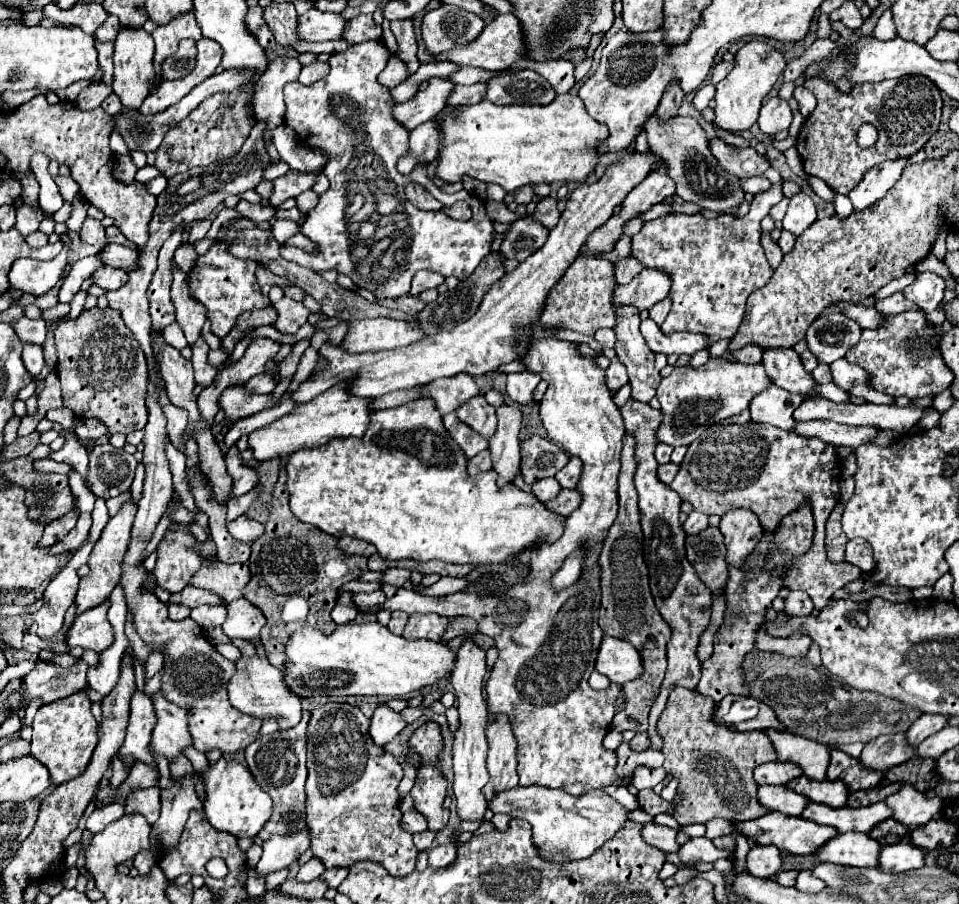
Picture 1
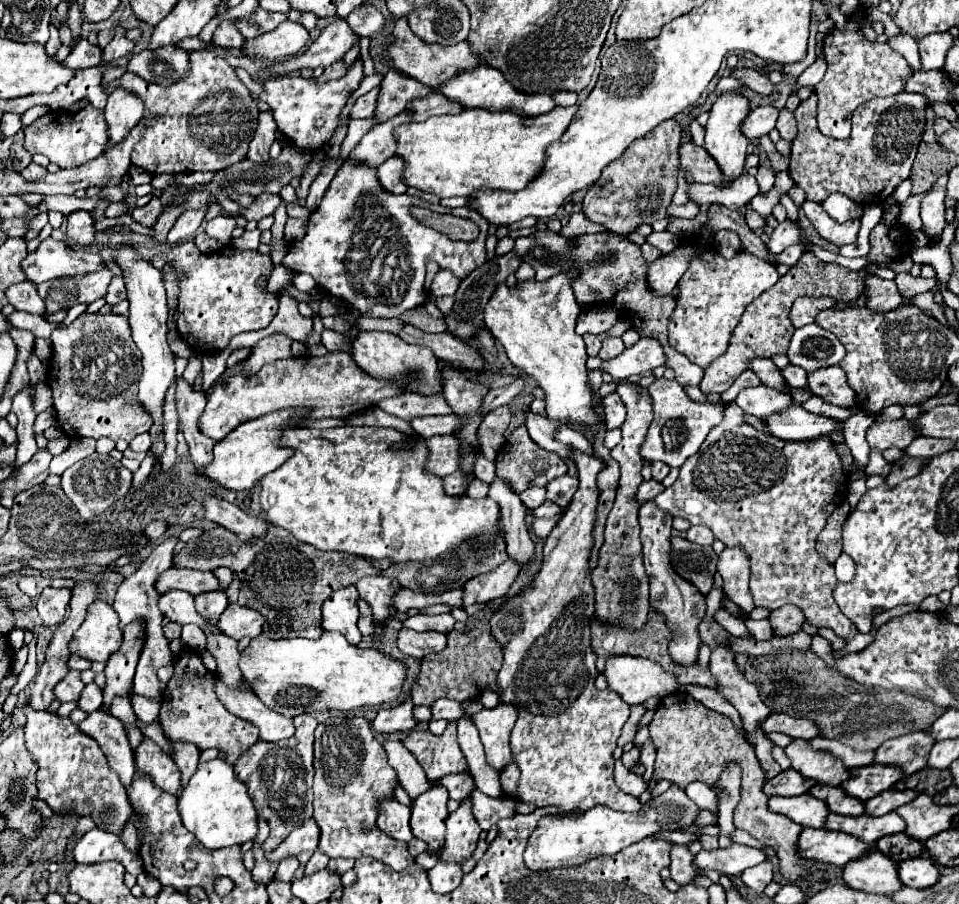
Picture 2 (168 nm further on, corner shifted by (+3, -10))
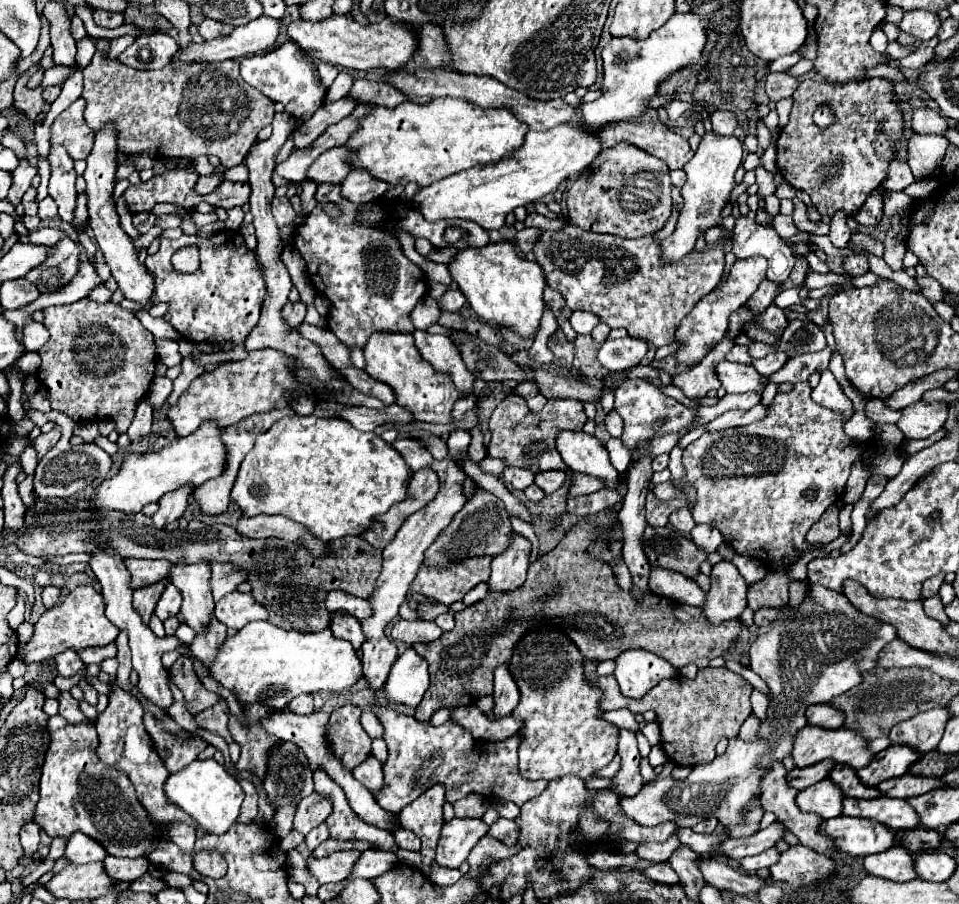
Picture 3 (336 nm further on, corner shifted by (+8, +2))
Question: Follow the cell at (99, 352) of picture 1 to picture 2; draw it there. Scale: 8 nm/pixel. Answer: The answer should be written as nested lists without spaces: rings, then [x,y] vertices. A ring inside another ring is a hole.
[[[84,313],[74,319],[68,327],[56,327],[52,331],[52,361],[48,369],[46,383],[54,393],[54,411],[58,425],[62,431],[76,439],[76,437],[110,437],[112,441],[126,439],[132,441],[136,435],[146,433],[152,423],[146,409],[138,403],[138,379],[142,375],[142,363],[138,355],[138,347],[132,343],[130,325],[126,315],[100,315],[100,313]]]

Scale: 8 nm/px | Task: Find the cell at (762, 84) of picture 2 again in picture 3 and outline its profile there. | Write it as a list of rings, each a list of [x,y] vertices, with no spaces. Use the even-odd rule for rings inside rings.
[[[769,73],[765,77],[765,91],[771,101],[781,101],[785,97],[791,97],[797,87],[799,81],[787,73]]]

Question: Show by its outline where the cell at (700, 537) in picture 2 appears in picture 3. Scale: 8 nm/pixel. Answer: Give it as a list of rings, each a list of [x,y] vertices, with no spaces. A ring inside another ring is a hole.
[[[695,525],[691,531],[691,539],[697,543],[697,547],[705,549],[707,553],[717,551],[717,547],[723,543],[723,535],[713,525]]]

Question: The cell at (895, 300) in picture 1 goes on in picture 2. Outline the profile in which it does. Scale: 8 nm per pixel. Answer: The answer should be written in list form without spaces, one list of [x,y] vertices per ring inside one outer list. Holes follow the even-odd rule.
[[[868,275],[864,297],[866,297],[866,305],[872,311],[892,311],[904,303],[896,283],[880,279],[876,275]]]

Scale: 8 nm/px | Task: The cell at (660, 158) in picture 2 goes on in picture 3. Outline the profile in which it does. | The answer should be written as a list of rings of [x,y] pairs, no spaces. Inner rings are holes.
[[[621,141],[603,149],[567,191],[569,221],[595,233],[611,233],[627,239],[645,237],[661,229],[669,219],[671,189],[673,183],[665,161]]]

